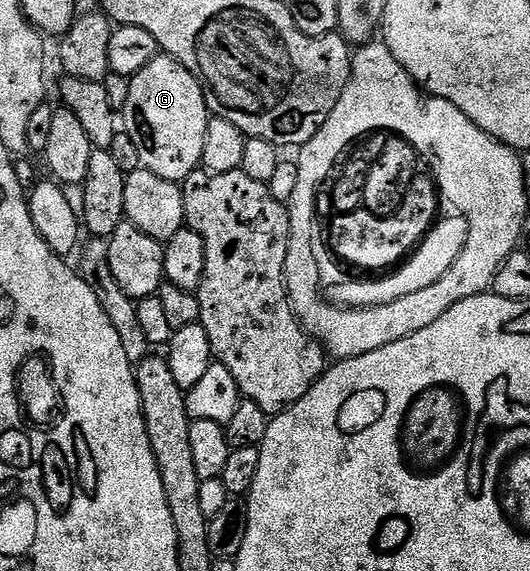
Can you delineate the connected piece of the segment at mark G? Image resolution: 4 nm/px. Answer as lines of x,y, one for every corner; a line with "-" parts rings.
163,53
146,65
137,75
128,80
129,96
122,108
122,127
134,141
138,149
140,166
150,173
158,173
158,177
166,177
166,181
183,184
200,166
202,145
206,141
206,129
210,112
204,100
205,90
197,76
188,71
172,56

